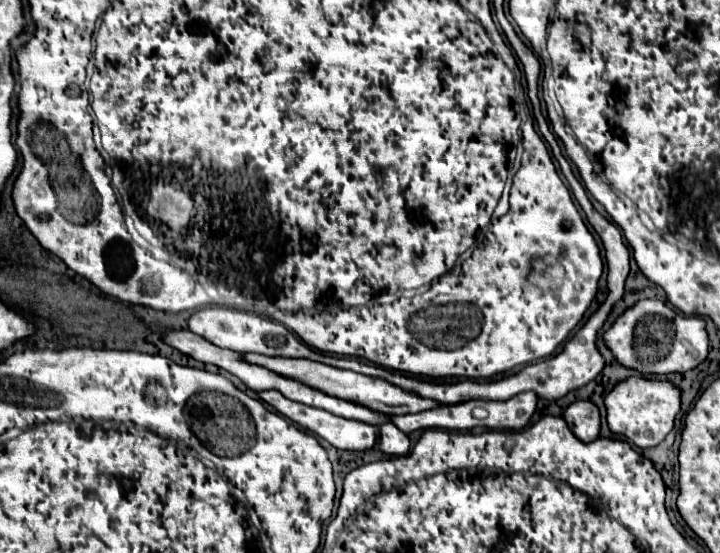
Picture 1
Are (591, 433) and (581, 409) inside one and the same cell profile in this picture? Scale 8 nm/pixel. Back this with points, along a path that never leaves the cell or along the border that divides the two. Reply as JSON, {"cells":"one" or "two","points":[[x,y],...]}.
{"cells":"one","points":[[586,421]]}

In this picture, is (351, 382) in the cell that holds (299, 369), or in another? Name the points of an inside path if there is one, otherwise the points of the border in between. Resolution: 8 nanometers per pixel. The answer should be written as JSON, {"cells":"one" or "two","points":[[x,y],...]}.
{"cells":"one","points":[[341,379]]}

